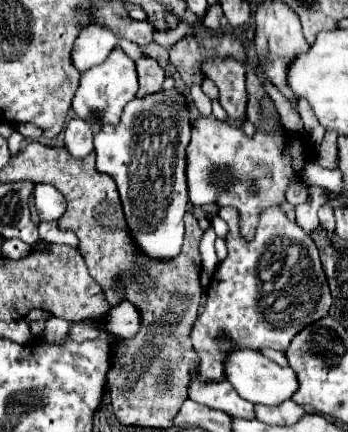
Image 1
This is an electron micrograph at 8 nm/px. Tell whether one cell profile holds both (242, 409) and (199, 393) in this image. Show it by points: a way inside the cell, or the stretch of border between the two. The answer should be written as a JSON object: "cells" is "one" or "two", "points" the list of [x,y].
{"cells":"one","points":[[210,401]]}

